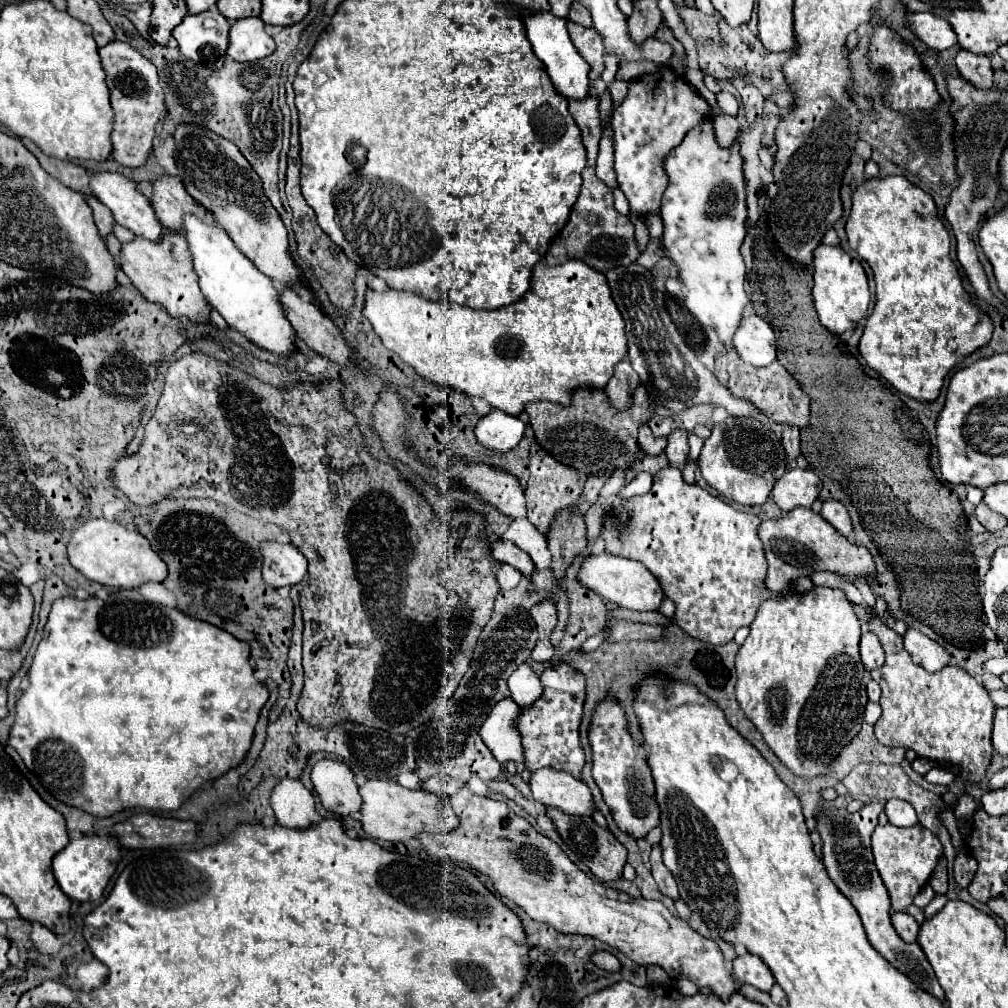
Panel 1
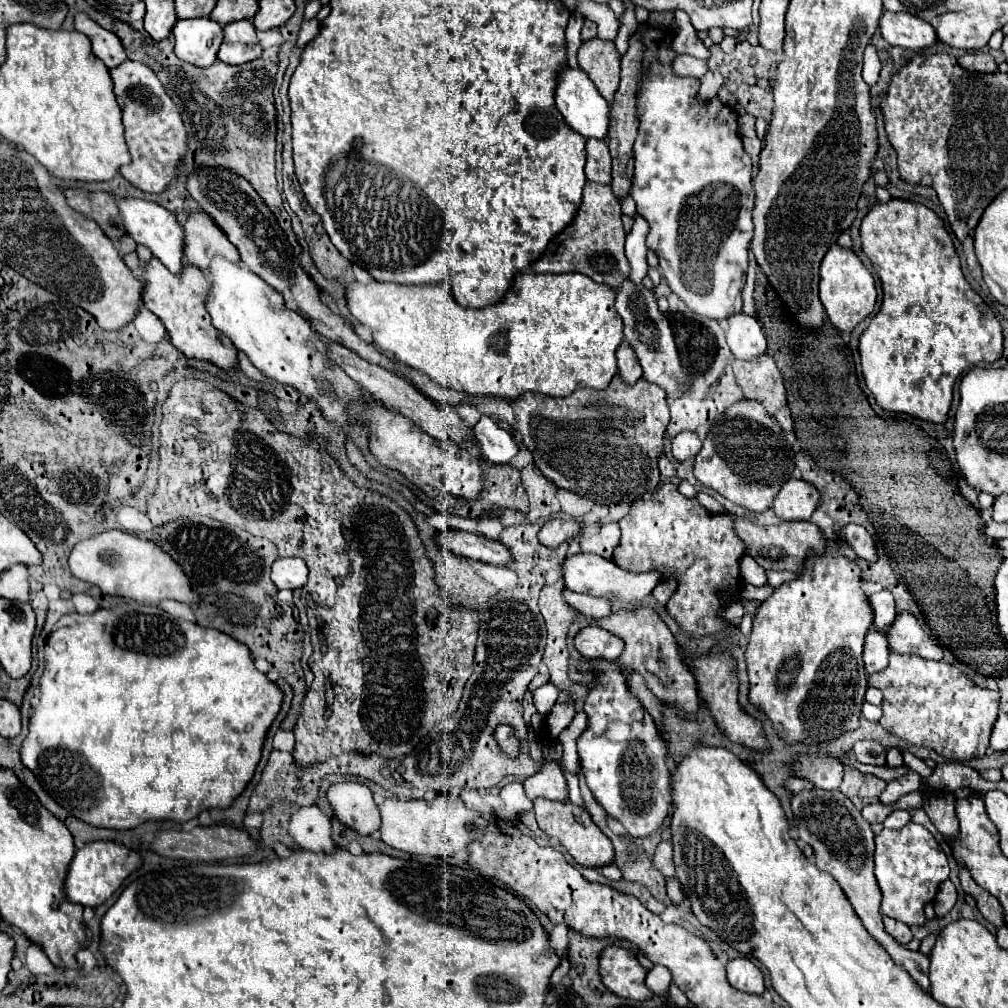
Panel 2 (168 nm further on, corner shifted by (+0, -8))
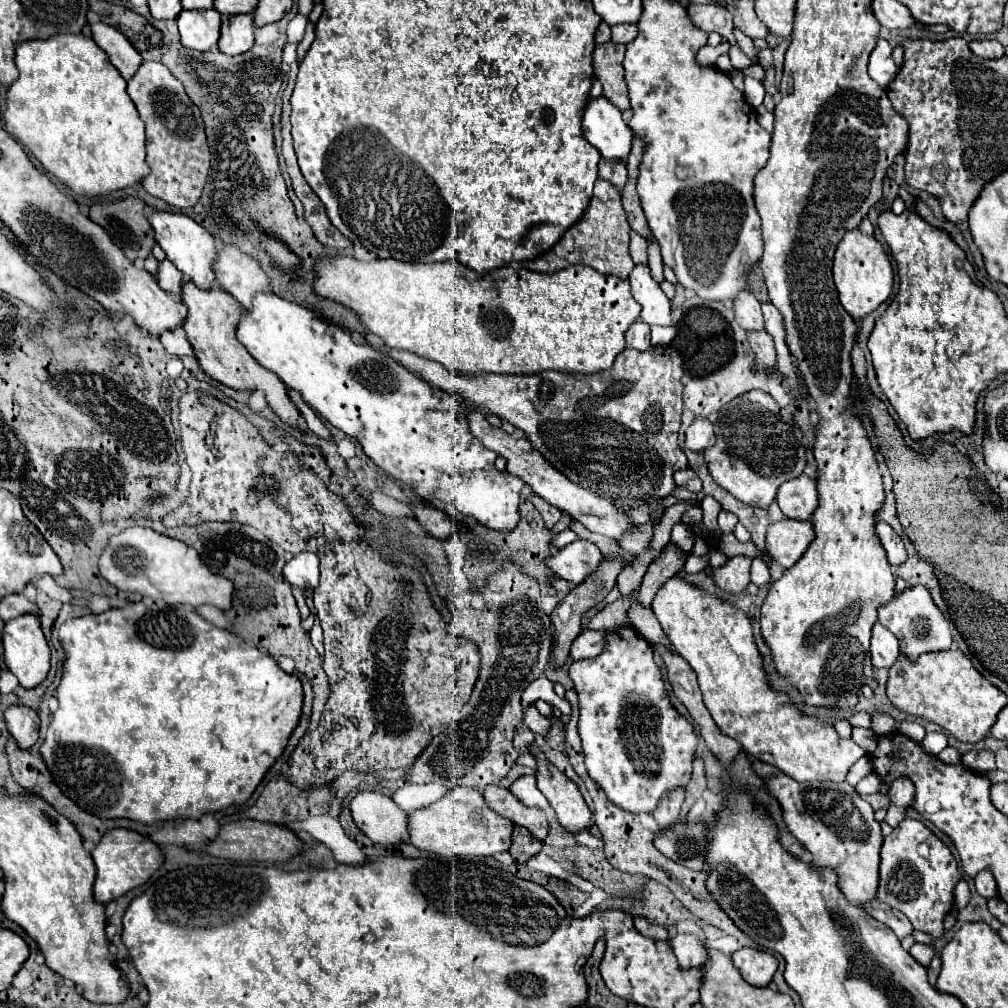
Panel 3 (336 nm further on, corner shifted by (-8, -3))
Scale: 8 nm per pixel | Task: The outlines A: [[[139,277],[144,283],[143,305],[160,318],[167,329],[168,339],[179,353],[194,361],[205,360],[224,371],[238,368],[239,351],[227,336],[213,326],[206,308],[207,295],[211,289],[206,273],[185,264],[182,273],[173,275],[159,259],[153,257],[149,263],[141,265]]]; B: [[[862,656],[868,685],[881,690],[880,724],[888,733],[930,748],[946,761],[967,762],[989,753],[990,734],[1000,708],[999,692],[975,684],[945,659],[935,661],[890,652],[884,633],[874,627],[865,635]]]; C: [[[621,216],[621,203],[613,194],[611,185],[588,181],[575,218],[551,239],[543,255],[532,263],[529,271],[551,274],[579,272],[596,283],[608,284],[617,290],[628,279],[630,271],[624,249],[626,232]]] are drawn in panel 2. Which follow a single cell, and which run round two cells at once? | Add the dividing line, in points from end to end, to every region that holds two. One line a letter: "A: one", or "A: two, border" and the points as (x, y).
A: one
B: two, border (890, 652), (887, 656), (886, 666), (880, 671), (868, 675)
C: one

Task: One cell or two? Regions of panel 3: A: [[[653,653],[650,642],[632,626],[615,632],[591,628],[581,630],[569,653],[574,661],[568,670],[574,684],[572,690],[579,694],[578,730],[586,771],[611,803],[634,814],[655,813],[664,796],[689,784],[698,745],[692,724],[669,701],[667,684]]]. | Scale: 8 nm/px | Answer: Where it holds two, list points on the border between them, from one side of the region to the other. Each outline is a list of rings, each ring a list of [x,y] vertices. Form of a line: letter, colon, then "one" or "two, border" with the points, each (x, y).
A: two, border (610, 632), (606, 647), (601, 652), (593, 657), (574, 661)

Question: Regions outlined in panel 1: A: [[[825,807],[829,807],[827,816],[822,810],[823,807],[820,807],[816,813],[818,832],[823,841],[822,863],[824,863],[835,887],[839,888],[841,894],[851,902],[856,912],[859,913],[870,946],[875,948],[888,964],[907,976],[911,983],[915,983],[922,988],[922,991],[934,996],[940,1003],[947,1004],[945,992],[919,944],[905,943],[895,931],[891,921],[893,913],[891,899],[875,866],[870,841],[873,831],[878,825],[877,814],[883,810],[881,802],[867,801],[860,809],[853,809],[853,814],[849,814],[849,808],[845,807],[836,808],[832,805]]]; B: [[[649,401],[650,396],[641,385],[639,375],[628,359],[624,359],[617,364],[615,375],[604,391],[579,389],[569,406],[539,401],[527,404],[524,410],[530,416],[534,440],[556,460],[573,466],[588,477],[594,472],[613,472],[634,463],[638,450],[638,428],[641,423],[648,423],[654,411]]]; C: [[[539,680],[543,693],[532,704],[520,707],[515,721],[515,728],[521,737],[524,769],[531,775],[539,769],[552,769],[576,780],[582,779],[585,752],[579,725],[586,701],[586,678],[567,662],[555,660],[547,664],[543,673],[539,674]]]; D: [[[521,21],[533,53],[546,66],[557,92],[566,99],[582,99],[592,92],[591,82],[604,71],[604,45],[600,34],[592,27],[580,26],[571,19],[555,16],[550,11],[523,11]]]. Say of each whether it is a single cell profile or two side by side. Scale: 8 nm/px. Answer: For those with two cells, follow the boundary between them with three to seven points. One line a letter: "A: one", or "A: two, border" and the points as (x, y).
A: one
B: two, border (640, 384), (634, 390), (631, 406), (626, 409), (612, 407), (604, 394), (604, 390)
C: one
D: two, border (566, 19), (565, 25), (568, 36), (578, 53), (588, 63), (588, 78), (591, 81)

